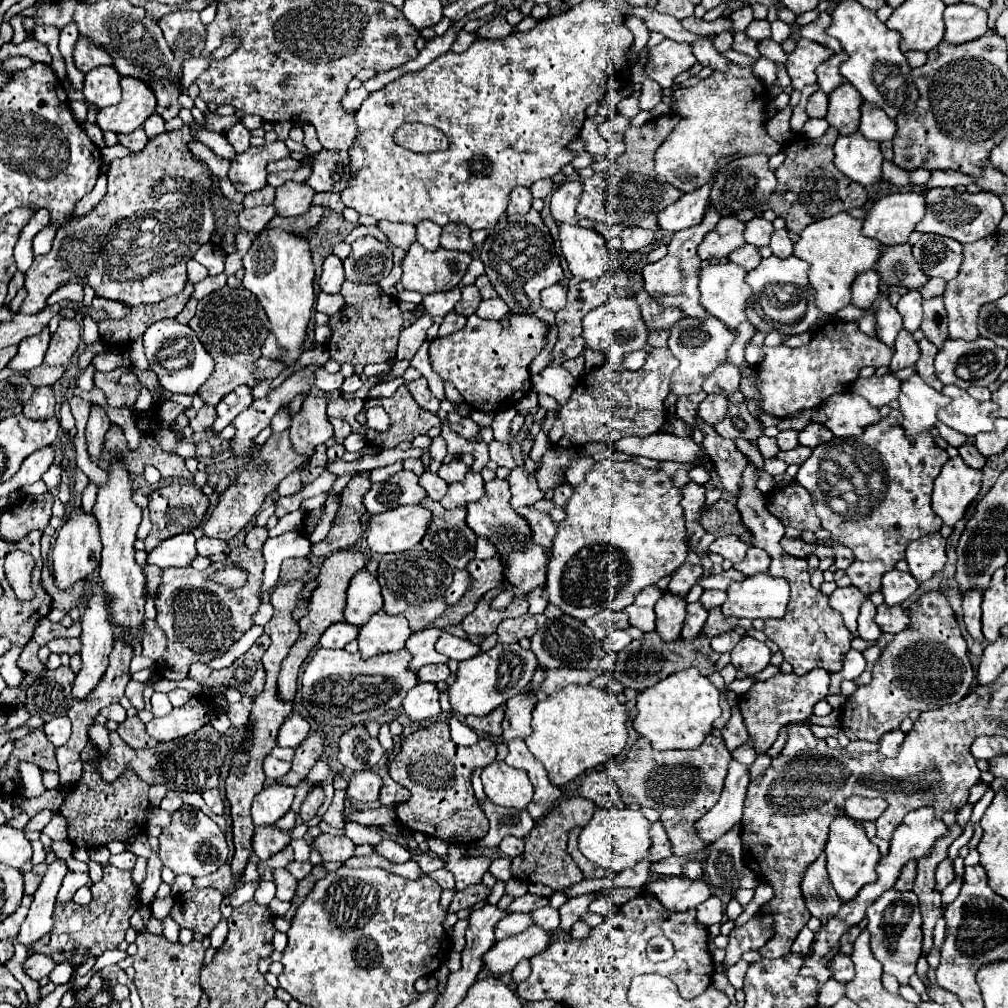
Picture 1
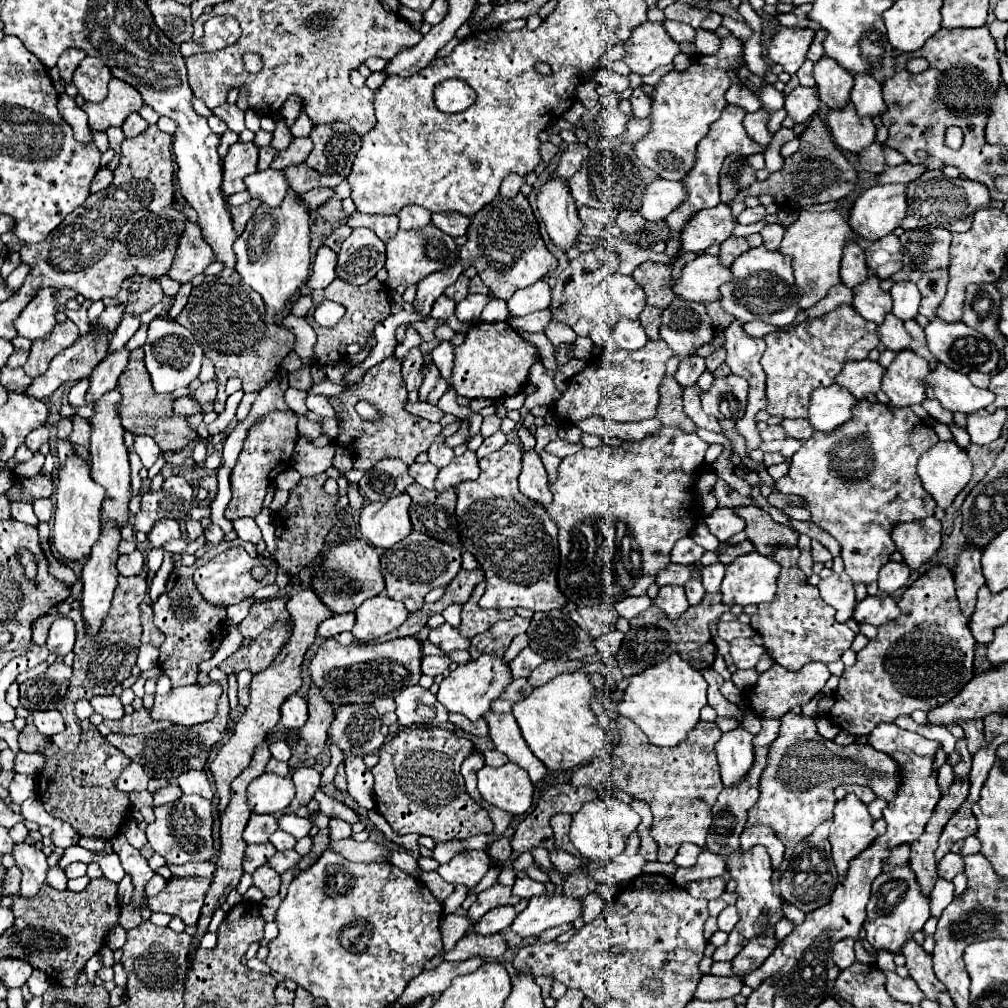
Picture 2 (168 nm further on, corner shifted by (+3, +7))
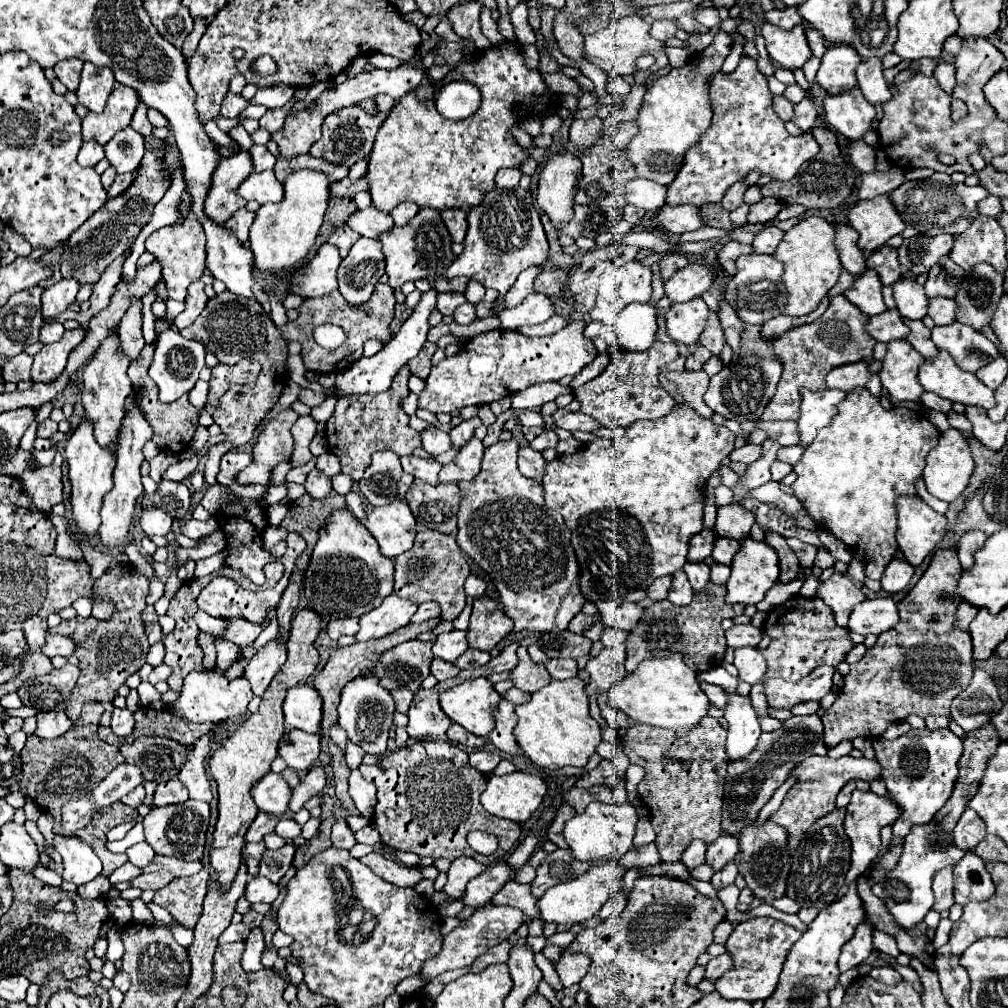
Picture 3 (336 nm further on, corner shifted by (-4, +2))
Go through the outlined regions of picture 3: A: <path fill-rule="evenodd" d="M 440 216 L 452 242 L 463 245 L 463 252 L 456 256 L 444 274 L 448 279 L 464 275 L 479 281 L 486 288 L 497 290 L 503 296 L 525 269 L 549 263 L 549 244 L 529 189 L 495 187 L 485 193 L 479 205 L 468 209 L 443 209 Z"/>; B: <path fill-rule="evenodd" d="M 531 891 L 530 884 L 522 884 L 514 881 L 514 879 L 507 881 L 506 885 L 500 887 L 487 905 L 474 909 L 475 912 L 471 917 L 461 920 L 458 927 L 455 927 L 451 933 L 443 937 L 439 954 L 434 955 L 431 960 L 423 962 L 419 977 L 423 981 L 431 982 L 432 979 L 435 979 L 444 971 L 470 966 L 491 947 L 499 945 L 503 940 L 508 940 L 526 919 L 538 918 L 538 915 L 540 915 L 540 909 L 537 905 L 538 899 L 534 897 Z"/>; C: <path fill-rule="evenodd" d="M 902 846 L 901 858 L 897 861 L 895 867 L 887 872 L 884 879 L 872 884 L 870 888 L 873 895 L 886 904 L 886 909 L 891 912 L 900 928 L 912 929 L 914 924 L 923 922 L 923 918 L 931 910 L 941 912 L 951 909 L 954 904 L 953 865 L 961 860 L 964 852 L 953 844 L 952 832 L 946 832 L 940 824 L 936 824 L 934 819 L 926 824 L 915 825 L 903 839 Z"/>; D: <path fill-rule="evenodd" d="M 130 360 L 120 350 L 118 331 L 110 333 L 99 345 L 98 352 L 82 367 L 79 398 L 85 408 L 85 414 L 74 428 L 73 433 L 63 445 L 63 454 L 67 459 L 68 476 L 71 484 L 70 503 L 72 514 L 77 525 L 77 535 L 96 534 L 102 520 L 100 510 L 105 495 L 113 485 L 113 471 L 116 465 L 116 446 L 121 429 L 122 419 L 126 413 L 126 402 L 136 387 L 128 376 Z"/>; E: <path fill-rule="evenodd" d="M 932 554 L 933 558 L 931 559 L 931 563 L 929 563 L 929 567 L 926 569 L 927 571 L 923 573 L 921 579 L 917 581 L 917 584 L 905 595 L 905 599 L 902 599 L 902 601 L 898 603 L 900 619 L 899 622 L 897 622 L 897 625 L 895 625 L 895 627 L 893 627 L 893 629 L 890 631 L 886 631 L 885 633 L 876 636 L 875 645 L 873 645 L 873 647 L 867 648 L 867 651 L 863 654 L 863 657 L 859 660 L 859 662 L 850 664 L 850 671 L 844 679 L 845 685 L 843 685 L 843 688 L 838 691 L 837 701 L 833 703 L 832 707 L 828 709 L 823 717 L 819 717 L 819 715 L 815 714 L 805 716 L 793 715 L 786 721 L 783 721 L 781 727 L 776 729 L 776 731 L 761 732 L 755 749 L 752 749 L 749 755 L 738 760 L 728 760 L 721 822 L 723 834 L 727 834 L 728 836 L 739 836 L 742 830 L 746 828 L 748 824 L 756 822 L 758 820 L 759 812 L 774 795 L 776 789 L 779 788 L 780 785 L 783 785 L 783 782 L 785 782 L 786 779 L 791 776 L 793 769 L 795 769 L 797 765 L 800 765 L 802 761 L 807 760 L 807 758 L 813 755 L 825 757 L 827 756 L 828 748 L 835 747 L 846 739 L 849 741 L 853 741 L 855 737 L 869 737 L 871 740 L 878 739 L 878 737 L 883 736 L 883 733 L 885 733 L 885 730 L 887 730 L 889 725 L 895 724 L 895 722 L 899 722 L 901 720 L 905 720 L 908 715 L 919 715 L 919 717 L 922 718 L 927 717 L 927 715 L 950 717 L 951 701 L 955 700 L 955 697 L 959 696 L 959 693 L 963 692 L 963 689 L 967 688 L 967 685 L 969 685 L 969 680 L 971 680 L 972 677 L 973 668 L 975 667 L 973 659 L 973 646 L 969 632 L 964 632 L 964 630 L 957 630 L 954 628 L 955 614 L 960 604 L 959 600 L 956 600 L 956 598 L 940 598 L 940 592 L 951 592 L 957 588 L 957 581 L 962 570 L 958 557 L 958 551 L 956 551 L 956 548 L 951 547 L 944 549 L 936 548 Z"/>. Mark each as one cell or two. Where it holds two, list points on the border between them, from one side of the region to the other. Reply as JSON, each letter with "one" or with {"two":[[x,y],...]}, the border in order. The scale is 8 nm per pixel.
{"A":{"two":[[467,209],[467,227],[462,242]]},"B":{"two":[[490,902],[514,906],[522,912],[525,919]]},"C":{"two":[[952,865],[941,868],[932,877],[931,890],[934,897],[932,909]]},"D":{"two":[[86,415],[92,423],[95,439],[100,444],[109,445],[114,448]]},"E":{"two":[[821,717],[823,725],[822,737],[827,748]]}}

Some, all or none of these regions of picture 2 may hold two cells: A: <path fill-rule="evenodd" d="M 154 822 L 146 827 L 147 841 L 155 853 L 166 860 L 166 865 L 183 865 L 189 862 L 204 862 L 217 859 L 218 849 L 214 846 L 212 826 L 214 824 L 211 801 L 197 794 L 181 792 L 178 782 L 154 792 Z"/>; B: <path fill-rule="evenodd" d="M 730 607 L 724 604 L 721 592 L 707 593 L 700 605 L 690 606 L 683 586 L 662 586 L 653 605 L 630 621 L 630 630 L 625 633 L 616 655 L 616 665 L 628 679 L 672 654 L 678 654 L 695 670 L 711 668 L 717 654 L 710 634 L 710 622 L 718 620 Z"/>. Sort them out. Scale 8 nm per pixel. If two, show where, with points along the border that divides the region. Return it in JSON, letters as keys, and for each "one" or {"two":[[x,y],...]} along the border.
{"A":{"two":[[182,795],[174,801],[155,806]]},"B":{"two":[[652,605],[655,605],[670,618],[682,615],[690,606]]}}

